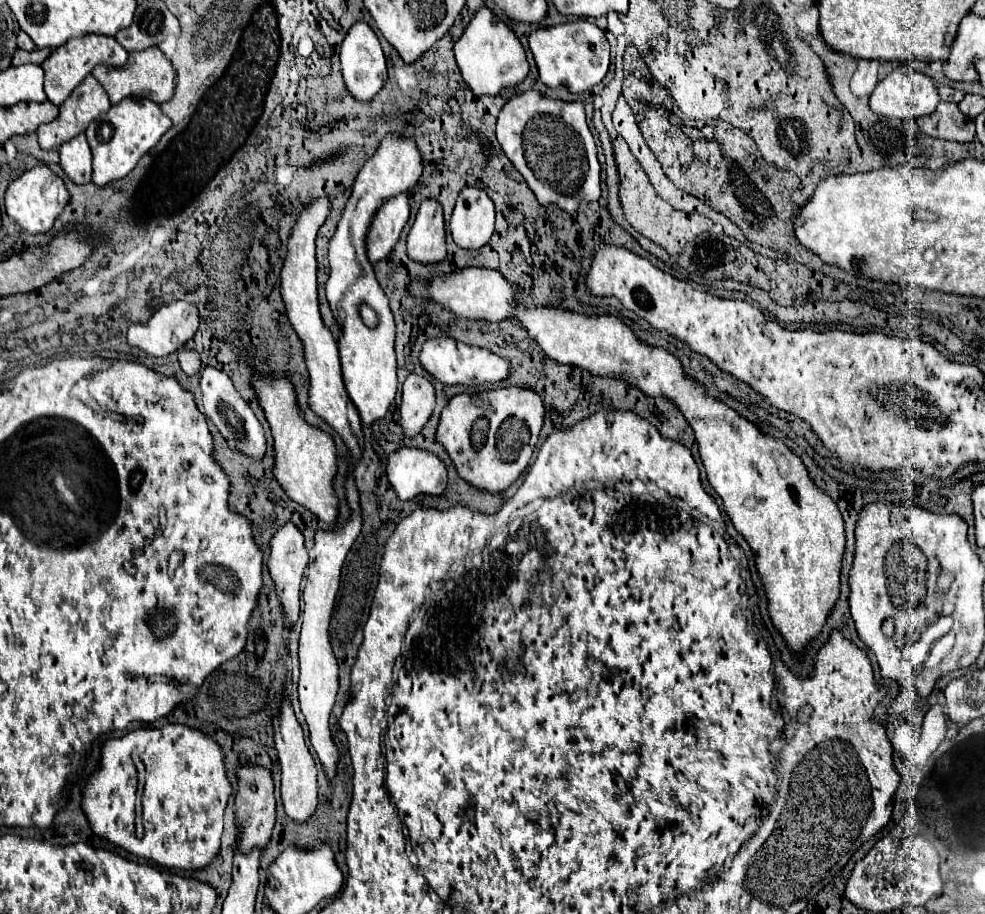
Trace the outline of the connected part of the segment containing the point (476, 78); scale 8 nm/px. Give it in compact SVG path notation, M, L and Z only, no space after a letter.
M478 9L466 31L454 45L460 73L476 97L498 95L504 87L518 87L528 75L526 53L510 27L506 27L490 9Z

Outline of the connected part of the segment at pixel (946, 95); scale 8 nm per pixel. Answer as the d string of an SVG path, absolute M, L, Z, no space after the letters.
M940 85L938 87L938 93L940 93L940 99L944 103L960 103L964 99L964 93L962 91L952 89L952 87L946 87L946 85Z

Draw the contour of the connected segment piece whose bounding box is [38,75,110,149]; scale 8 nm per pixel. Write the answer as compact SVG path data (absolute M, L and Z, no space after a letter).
M88 75L72 95L60 105L60 115L52 123L44 123L38 129L38 141L42 149L58 149L62 143L72 141L76 135L84 133L86 127L98 115L110 109L110 101L102 85Z

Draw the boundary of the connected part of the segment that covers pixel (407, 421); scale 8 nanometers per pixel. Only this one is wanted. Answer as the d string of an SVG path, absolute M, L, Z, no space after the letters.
M411 373L402 387L400 423L408 437L420 433L434 409L434 387L426 377Z

